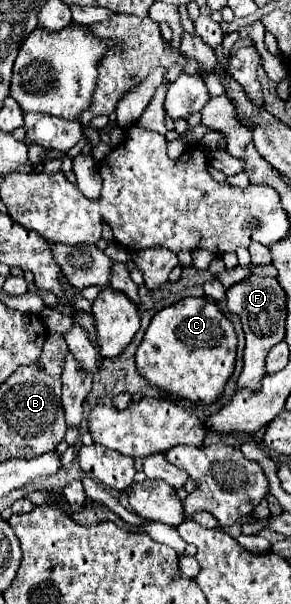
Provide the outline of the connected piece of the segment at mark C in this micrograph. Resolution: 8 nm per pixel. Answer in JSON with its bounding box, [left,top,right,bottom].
[135,297,237,405]

